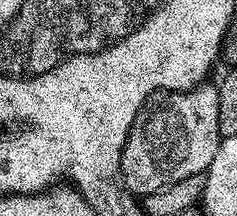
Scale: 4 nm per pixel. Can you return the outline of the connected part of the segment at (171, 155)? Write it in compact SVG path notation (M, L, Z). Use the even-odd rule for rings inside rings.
M204 83L195 86L194 89L185 89L181 93L164 92L148 100L136 114L131 123L131 130L127 132L127 142L119 160L123 186L133 194L146 195L181 179L206 174L209 163L213 163L213 155L217 155L220 140L218 84Z

